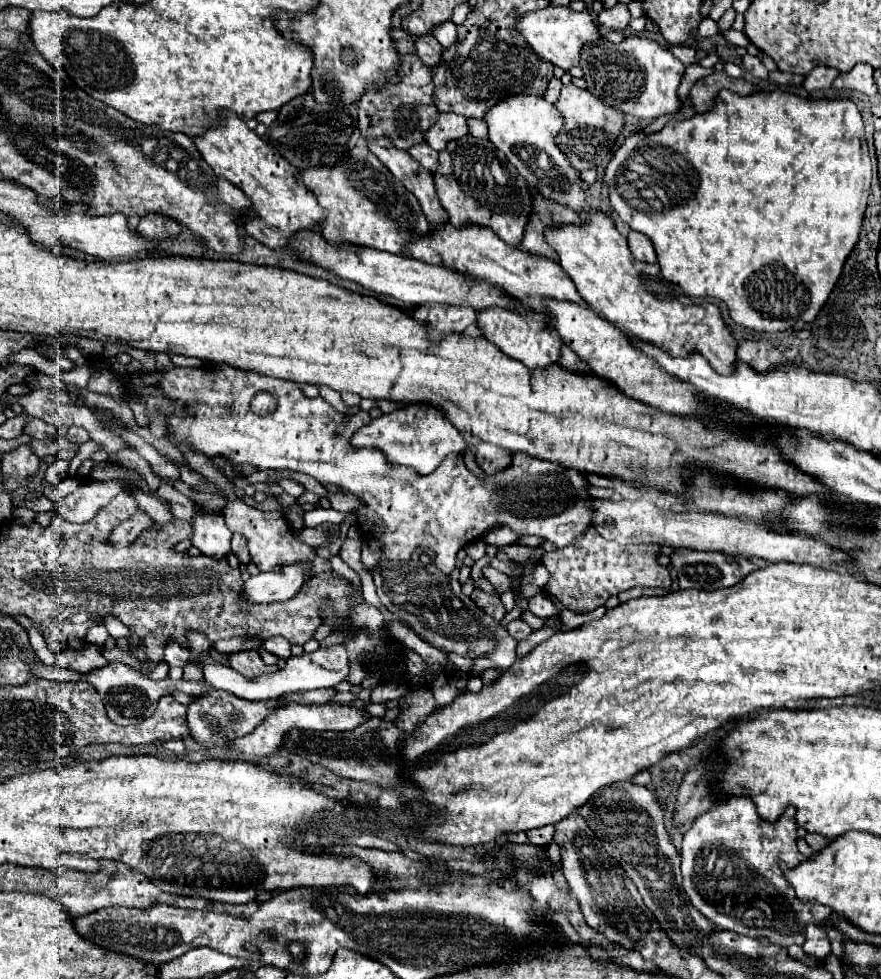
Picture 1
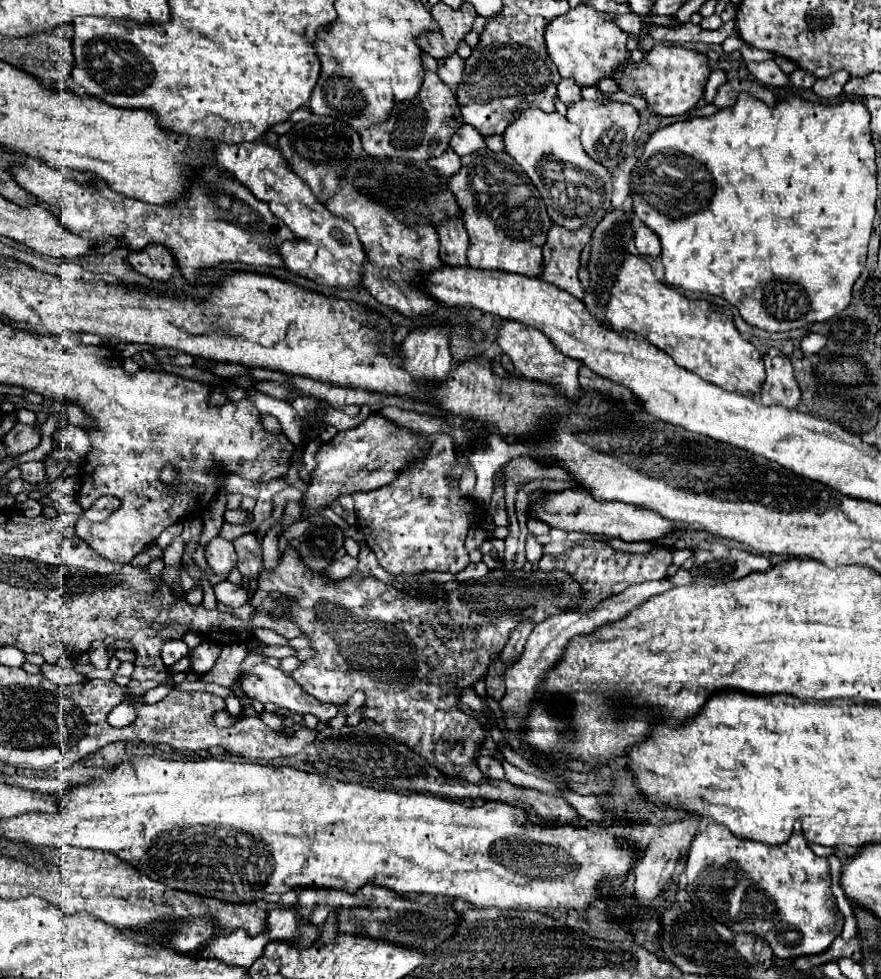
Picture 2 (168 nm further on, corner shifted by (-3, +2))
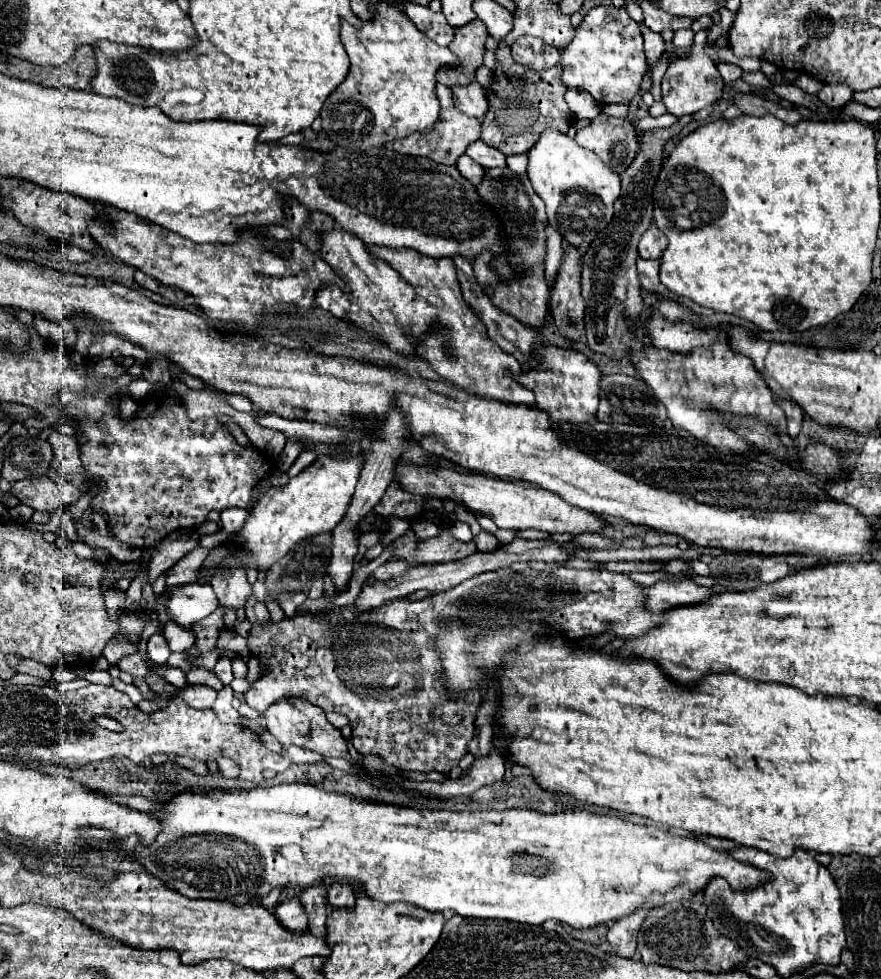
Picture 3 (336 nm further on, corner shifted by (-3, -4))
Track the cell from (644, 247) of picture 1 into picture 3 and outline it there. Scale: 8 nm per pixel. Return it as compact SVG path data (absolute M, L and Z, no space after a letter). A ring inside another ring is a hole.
M651 224L639 242L639 256L641 258L661 258L665 248L667 248L665 234L655 224Z

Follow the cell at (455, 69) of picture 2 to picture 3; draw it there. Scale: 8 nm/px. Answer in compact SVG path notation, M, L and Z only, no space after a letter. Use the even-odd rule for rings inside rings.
M473 80L469 86L455 86L453 102L455 108L465 112L467 116L475 116L481 120L483 114L487 114L487 96L483 94L483 88L477 80Z

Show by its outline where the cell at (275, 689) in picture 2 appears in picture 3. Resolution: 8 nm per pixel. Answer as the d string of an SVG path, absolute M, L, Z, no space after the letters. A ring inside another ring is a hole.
M289 698L287 702L281 700L277 704L273 704L265 714L263 714L263 724L265 728L279 740L279 744L283 748L299 746L299 748L307 748L313 752L319 752L323 756L337 756L337 758L347 758L347 740L343 738L343 734L329 724L329 720L325 718L325 712L319 710L317 706L313 706L311 702L303 700L303 698Z

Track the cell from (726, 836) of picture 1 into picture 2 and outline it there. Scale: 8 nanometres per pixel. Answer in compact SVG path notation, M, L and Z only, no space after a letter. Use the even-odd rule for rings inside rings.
M799 820L795 822L795 830L791 838L779 846L767 846L753 840L739 840L733 834L703 834L699 832L689 848L685 860L685 874L687 874L687 894L693 898L709 916L731 928L733 932L753 934L763 938L771 948L773 954L783 958L797 958L819 954L829 948L835 936L843 930L843 914L837 910L833 892L831 892L831 876L829 876L829 862L827 858L819 858L807 848L807 842L801 832ZM737 894L745 894L739 918L737 918Z

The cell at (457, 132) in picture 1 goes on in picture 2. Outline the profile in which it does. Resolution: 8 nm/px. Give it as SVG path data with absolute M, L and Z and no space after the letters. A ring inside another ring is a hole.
M461 124L459 132L451 136L449 148L453 148L459 156L465 156L465 154L485 148L485 140L483 136L479 136L479 132L475 132L475 128L471 128L471 124Z

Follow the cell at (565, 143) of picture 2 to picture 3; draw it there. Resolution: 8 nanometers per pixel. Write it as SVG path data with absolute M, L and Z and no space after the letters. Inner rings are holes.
M553 128L541 134L537 146L531 148L527 156L529 180L547 206L551 226L555 226L571 246L591 244L595 234L599 234L613 218L613 202L619 198L621 190L619 174L611 172L601 158L591 154L591 150L581 148L573 138Z

